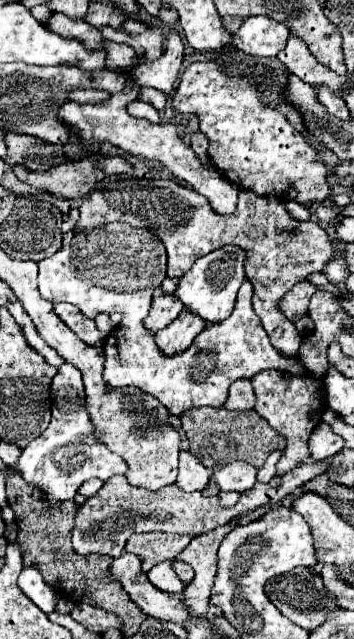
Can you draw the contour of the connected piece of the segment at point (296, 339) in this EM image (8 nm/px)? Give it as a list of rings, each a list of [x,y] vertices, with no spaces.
[[[127,178],[97,188],[79,206],[81,218],[77,230],[99,228],[109,222],[125,222],[135,228],[147,228],[159,236],[167,248],[167,276],[179,278],[195,260],[211,250],[225,244],[237,244],[249,252],[247,280],[253,284],[253,308],[261,318],[265,332],[275,350],[295,356],[303,336],[297,332],[293,322],[289,322],[281,308],[279,298],[283,298],[297,282],[303,282],[309,274],[321,272],[333,260],[333,240],[317,222],[301,222],[287,214],[281,198],[261,198],[249,190],[239,192],[237,210],[231,216],[219,216],[211,212],[207,200],[199,196],[189,186],[175,180],[149,180],[149,178]]]

